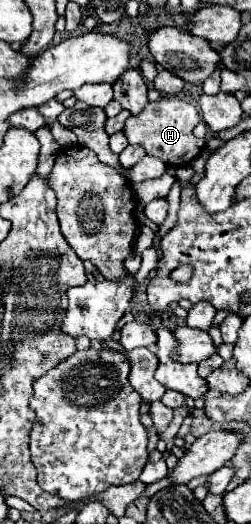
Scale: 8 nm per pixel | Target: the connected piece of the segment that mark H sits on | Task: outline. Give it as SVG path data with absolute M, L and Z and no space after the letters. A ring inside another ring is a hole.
M162 97L156 103L148 103L140 115L128 117L124 135L128 137L130 145L144 147L146 155L158 157L166 165L182 167L182 165L190 165L206 147L206 141L196 139L192 133L192 129L198 123L200 123L200 115L194 105L190 105L188 101L184 101L180 97Z

